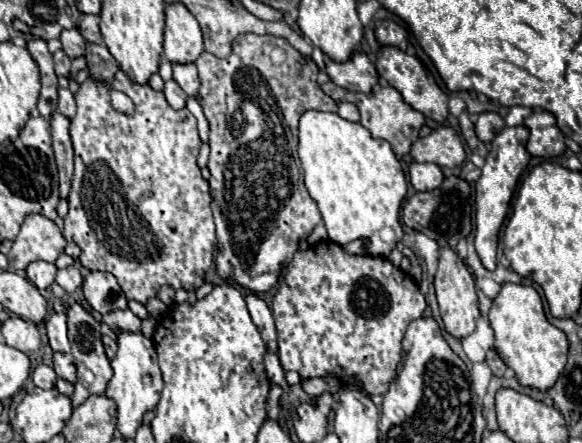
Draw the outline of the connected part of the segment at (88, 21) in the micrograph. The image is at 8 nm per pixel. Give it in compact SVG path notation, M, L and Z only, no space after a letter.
M83 16L81 22L79 22L79 32L83 34L83 38L87 42L93 42L93 44L103 44L103 36L101 36L101 30L99 30L99 16Z

